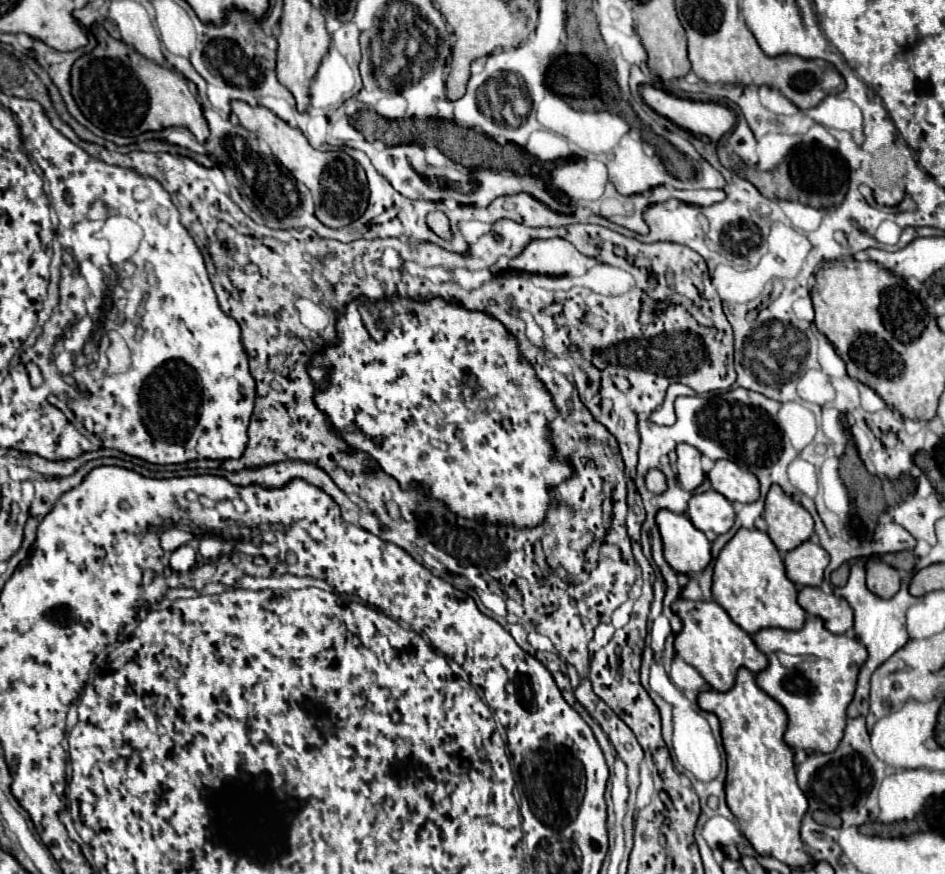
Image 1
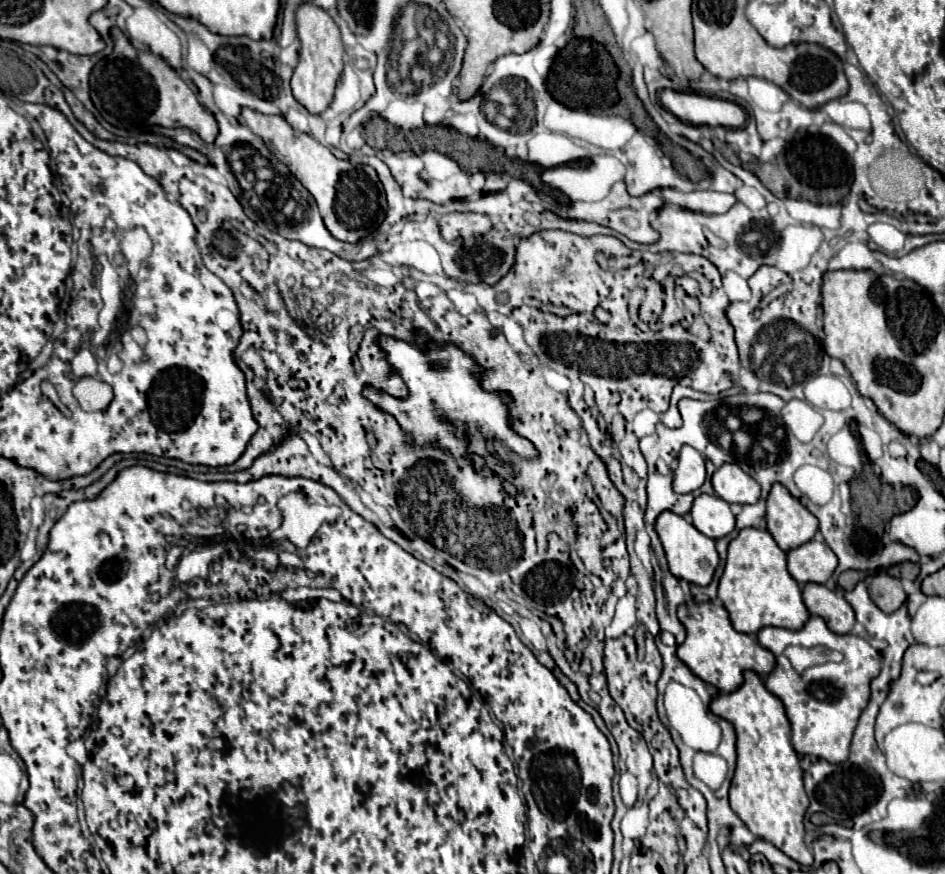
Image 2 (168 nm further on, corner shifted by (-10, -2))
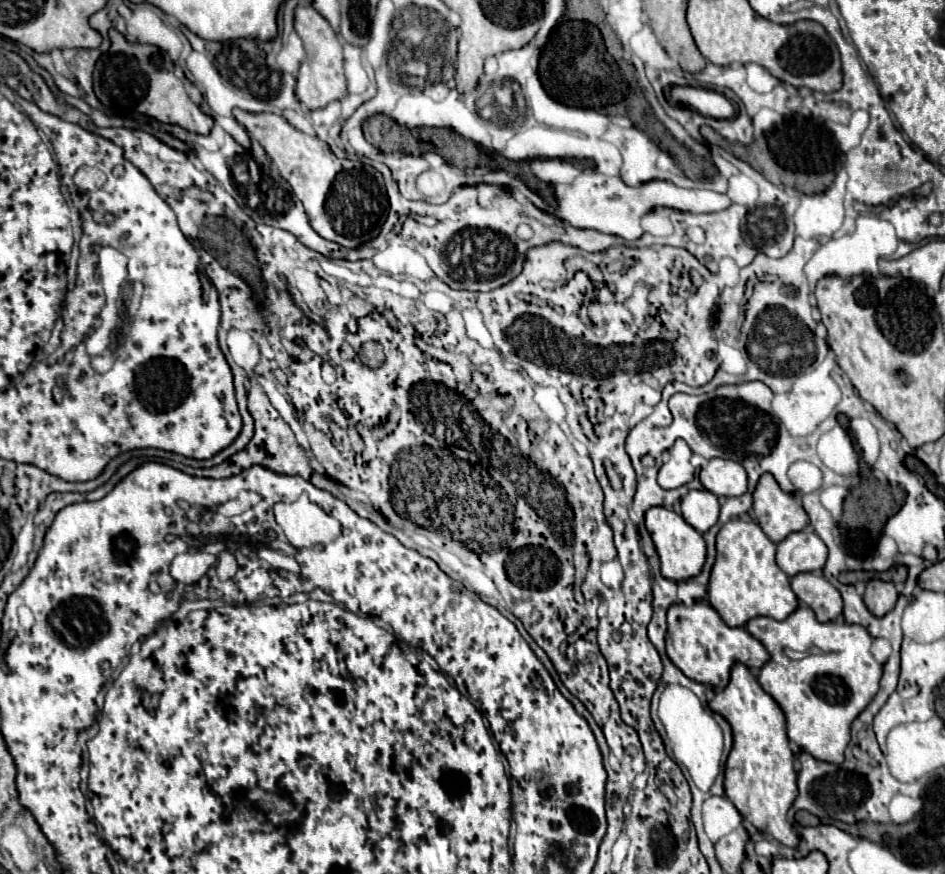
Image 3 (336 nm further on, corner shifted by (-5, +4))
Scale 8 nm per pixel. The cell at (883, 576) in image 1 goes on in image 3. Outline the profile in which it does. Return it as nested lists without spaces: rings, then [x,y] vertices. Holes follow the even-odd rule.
[[[871,579],[867,581],[867,591],[863,595],[867,609],[875,613],[877,617],[883,617],[895,607],[899,593],[891,581],[881,581],[881,579]]]

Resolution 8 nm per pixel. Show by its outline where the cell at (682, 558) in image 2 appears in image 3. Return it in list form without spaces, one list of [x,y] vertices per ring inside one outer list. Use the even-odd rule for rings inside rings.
[[[651,507],[645,513],[645,525],[647,525],[647,531],[651,533],[655,549],[659,553],[663,577],[673,579],[673,581],[687,581],[689,577],[695,577],[701,573],[705,555],[707,555],[705,539],[681,515],[677,515],[671,509],[665,509],[665,507]]]

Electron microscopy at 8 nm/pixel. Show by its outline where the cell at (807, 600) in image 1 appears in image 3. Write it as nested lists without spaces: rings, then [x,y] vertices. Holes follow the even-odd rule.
[[[799,573],[791,579],[791,589],[807,607],[815,611],[821,623],[835,621],[843,613],[843,599],[839,591],[821,575]]]

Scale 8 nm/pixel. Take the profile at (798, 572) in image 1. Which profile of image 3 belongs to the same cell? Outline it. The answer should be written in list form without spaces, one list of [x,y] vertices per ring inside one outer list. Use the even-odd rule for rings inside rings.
[[[791,533],[777,545],[777,565],[789,575],[819,571],[827,561],[827,545],[817,533]]]

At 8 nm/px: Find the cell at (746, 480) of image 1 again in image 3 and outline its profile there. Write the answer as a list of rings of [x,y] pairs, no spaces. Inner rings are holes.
[[[711,459],[699,473],[703,487],[717,497],[739,497],[747,493],[747,473],[743,465],[729,459]]]

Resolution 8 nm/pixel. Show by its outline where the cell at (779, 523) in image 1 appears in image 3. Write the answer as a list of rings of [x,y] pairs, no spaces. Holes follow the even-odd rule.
[[[765,473],[753,493],[753,513],[765,535],[781,543],[789,533],[805,529],[809,517],[791,493],[783,493],[771,473]]]

